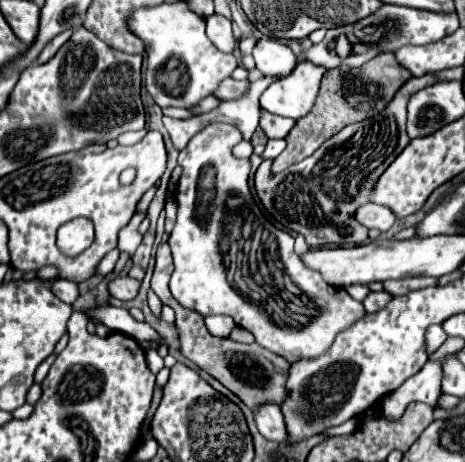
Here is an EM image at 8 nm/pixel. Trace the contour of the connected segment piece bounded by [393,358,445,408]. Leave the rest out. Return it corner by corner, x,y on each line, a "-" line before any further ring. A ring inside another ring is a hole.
445,358
425,362
425,366
417,374
407,378
393,394
415,394
415,402
425,402
435,408
435,402
441,394
443,362

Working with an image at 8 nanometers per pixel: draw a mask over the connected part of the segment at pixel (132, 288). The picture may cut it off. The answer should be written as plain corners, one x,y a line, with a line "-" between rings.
115,278
111,284
109,284
109,292
113,298
119,298
119,300
133,300
139,292
139,282
133,280
133,278

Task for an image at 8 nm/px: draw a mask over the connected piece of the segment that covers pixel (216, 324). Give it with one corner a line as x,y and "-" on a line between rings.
209,316
209,318
204,318
204,322
209,332
219,337
229,337
235,327
233,318
229,316

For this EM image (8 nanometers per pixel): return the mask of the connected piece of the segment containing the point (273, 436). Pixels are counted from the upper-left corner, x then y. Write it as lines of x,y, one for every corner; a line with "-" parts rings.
273,404
261,406
259,410
255,410
255,422
257,422
259,432
267,440
277,442
277,444
287,444
289,442
291,436
289,436
285,416
283,416
279,406
273,406

